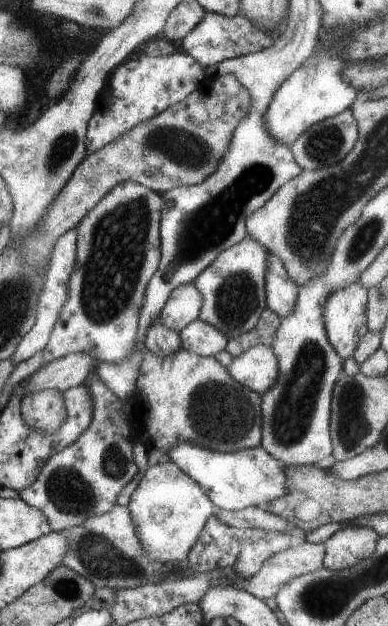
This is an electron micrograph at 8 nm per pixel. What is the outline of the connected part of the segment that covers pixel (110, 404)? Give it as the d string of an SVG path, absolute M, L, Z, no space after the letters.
M92 372L84 379L84 385L88 387L88 395L92 402L92 421L85 431L61 451L54 453L44 464L34 482L26 489L17 491L18 497L27 505L38 509L46 520L51 532L66 529L81 523L92 515L102 515L106 513L108 507L114 505L116 496L120 490L127 485L138 472L138 467L133 461L134 433L130 425L126 423L124 415L120 413L120 401L116 399L114 393L110 393L108 387L104 387L96 373Z

